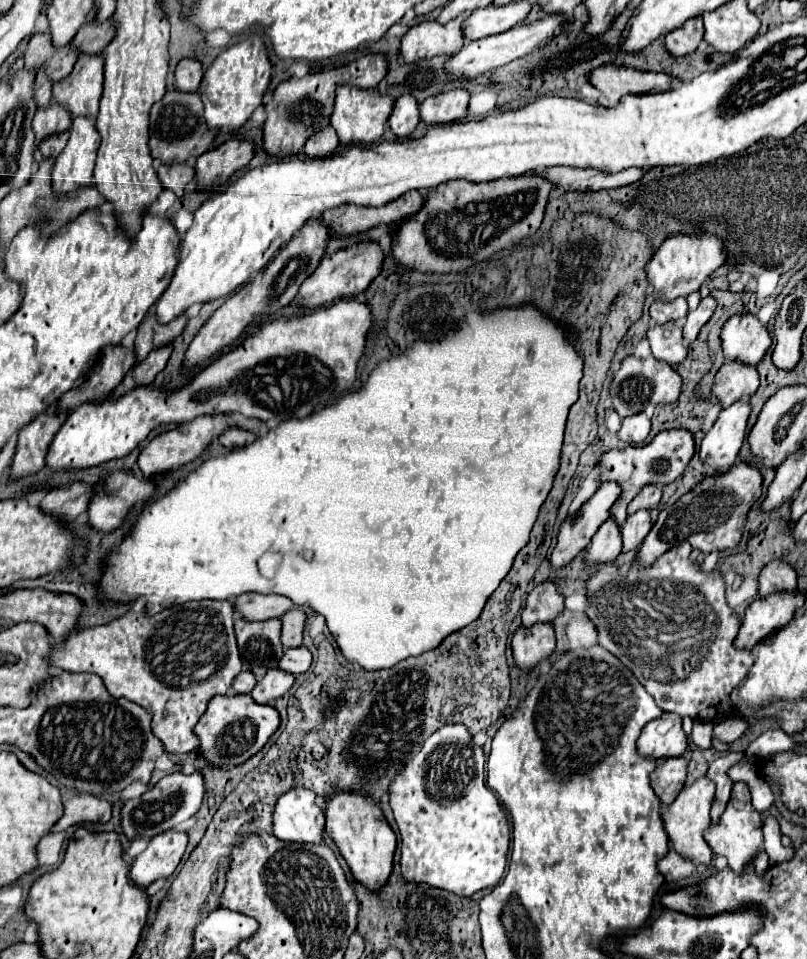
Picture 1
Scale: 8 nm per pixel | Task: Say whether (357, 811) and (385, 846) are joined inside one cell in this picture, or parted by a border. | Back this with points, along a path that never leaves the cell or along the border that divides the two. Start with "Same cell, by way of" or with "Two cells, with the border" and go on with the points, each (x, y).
Same cell, by way of (360, 843), (376, 854)

